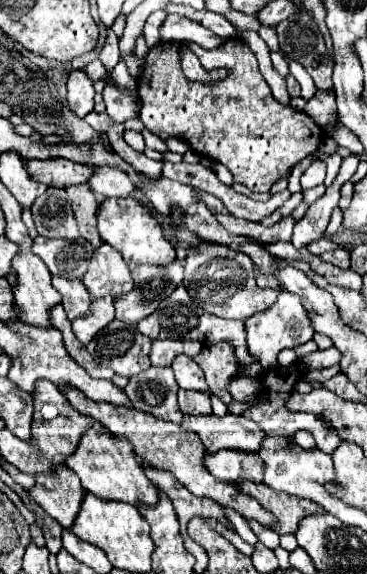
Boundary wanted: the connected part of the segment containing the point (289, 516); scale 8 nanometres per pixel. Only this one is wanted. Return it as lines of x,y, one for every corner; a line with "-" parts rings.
240,482
240,490
254,496
268,512
272,512
278,518
276,532
278,534
294,534
298,530
298,522
310,514
324,514
322,506
318,506
312,500
298,500
288,494
276,494
270,490
266,484
256,484
256,482

